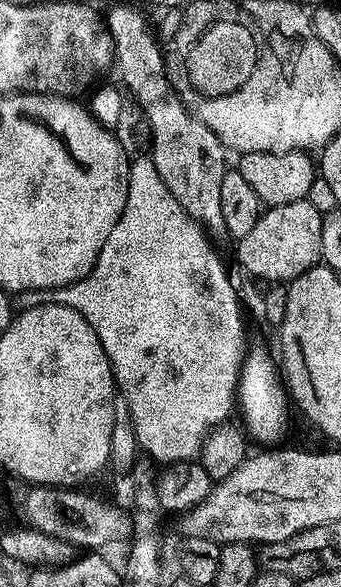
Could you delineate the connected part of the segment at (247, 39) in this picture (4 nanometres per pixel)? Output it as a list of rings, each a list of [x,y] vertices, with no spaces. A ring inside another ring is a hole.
[[[237,20],[214,24],[194,44],[194,48],[190,48],[186,56],[187,81],[205,98],[226,96],[242,88],[242,84],[250,80],[250,72],[254,72],[258,57],[258,38],[253,27],[248,24],[243,26],[242,22]]]

